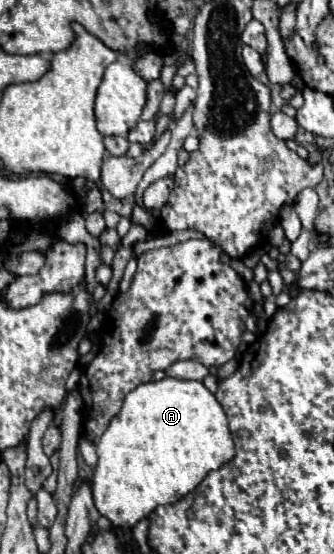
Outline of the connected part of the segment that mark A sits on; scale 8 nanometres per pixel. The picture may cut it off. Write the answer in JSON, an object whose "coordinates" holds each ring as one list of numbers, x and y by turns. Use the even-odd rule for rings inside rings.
{"coordinates":[[162,379,138,385,124,399,118,415,112,417,108,429,96,445,98,465,94,469,92,497,100,515,114,527,132,529,140,519,146,519,158,505,170,505,194,491,200,481,214,469,220,469,234,457,234,441,228,431,228,419,222,405,200,381]]}

